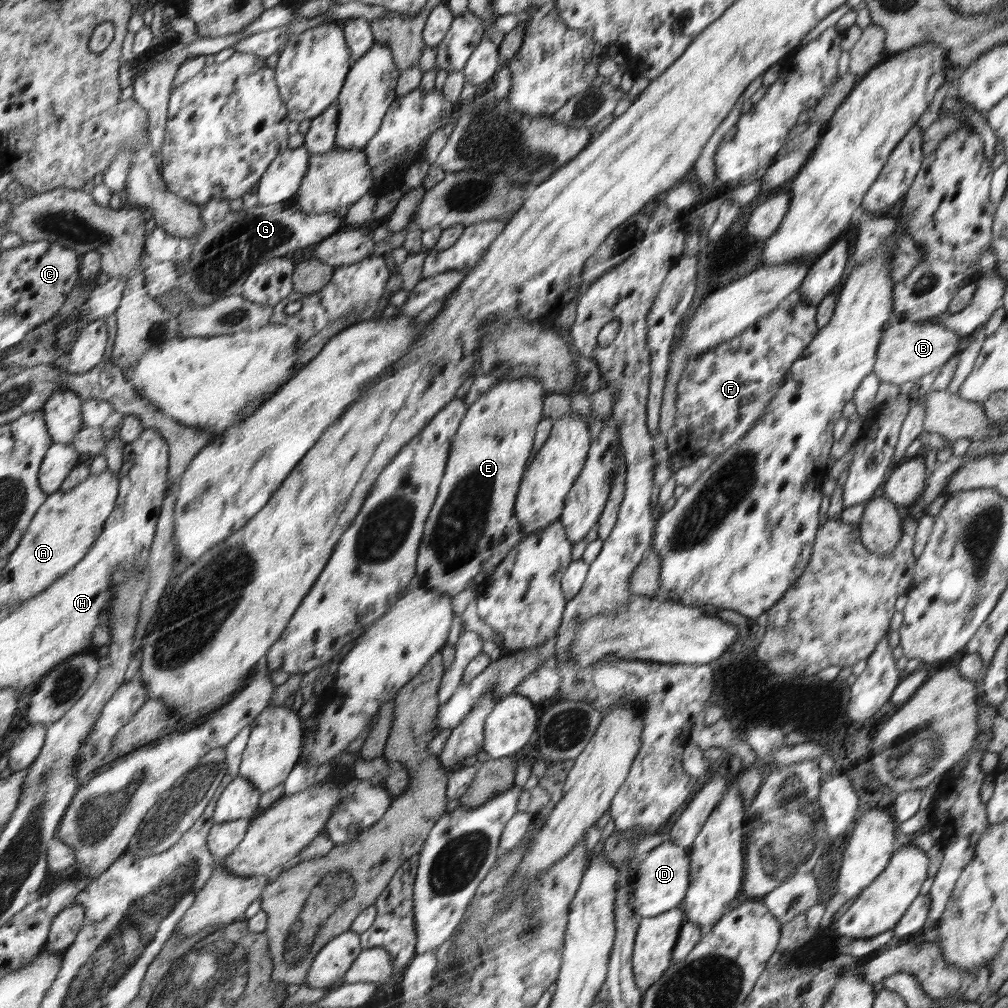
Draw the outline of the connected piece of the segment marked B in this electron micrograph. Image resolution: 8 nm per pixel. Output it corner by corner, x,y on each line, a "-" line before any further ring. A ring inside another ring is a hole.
892,313
884,326
886,330
880,340
873,368
873,374
876,374
881,382
885,381
899,386
920,379
932,373
934,368
942,368
950,358
959,353
958,346
962,337
944,325
910,322

